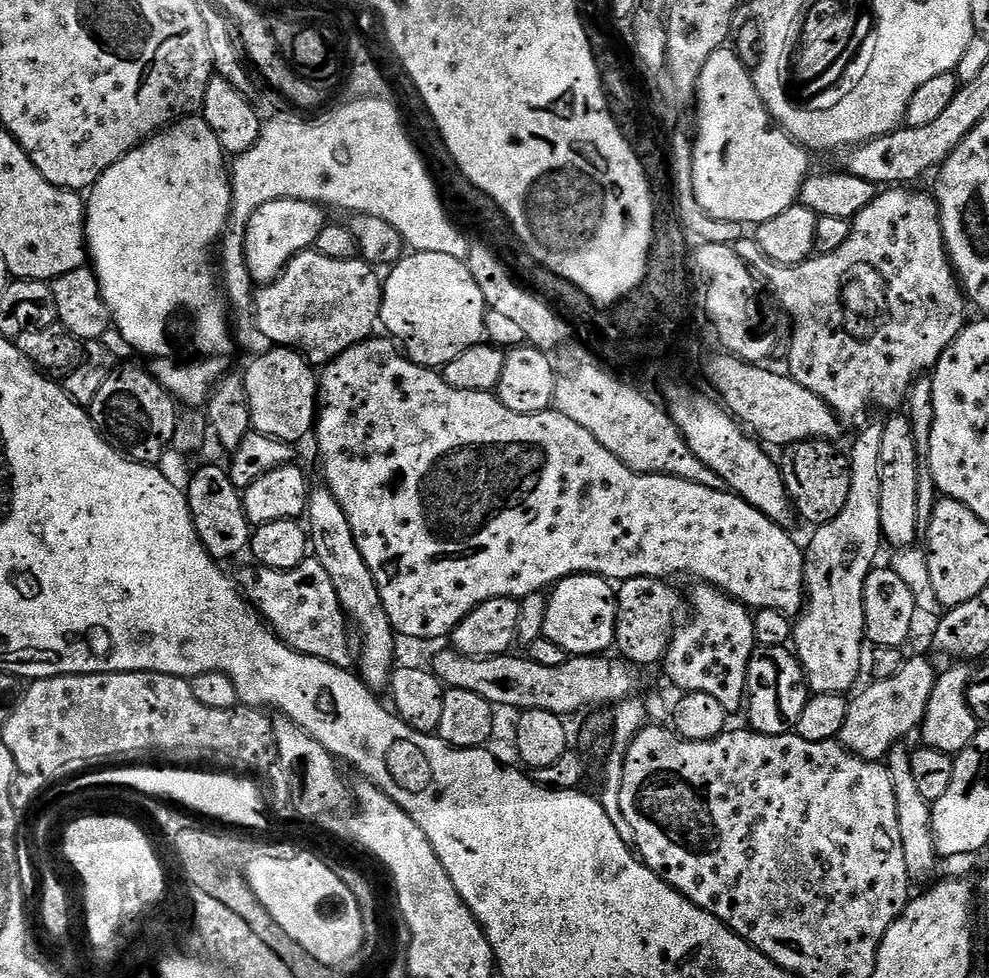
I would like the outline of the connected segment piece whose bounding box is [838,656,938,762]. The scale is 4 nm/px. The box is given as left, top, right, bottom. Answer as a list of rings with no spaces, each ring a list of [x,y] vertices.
[[[916,656],[913,660],[908,660],[893,676],[888,676],[885,680],[880,680],[877,684],[872,684],[857,700],[853,699],[848,705],[846,722],[842,726],[838,740],[854,756],[860,756],[866,761],[883,761],[888,753],[901,743],[905,738],[917,731],[924,723],[924,715],[928,709],[930,696],[936,686],[937,669],[932,669],[932,664],[922,657]]]

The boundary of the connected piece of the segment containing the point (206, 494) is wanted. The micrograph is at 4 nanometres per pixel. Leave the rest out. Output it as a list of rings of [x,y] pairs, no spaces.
[[[208,464],[198,469],[188,480],[186,495],[198,538],[214,559],[225,562],[249,547],[250,525],[244,513],[244,497],[241,489],[230,482],[227,467]]]

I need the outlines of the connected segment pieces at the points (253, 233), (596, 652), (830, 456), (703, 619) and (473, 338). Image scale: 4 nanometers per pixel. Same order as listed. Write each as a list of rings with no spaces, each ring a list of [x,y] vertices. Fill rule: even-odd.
[[[275,200],[258,206],[250,222],[244,227],[244,257],[253,281],[263,286],[280,276],[280,271],[299,252],[307,252],[315,245],[326,223],[325,209],[305,200]]]
[[[568,576],[551,589],[546,606],[544,636],[557,646],[562,646],[569,657],[599,656],[607,653],[616,643],[616,588],[602,576]]]
[[[800,440],[797,444],[787,445],[785,452],[788,453],[782,459],[784,485],[788,488],[788,496],[792,499],[799,519],[809,520],[812,526],[838,518],[850,494],[850,460],[836,446],[827,440]]]
[[[696,582],[691,586],[692,593],[686,596],[686,604],[692,607],[692,617],[673,632],[662,669],[669,682],[681,688],[681,693],[710,694],[725,712],[735,714],[745,707],[748,663],[758,647],[753,613],[713,584]]]
[[[412,252],[391,265],[389,272],[383,281],[382,328],[409,360],[440,370],[462,350],[470,350],[485,339],[490,309],[465,261],[450,258],[450,254]]]

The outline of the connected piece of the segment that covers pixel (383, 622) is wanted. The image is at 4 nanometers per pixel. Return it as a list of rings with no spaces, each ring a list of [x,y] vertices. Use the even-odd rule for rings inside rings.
[[[313,487],[308,493],[308,511],[306,527],[310,541],[311,555],[330,574],[330,582],[334,582],[334,594],[338,594],[338,602],[344,615],[348,617],[351,627],[360,631],[364,641],[358,644],[358,675],[373,692],[380,694],[388,687],[392,678],[396,660],[396,640],[398,633],[392,628],[390,618],[382,606],[382,594],[378,594],[378,582],[374,582],[374,574],[370,574],[370,566],[366,566],[366,558],[362,558],[362,550],[358,550],[358,542],[354,542],[354,530],[350,530],[350,522],[338,506],[338,498],[328,487]]]

